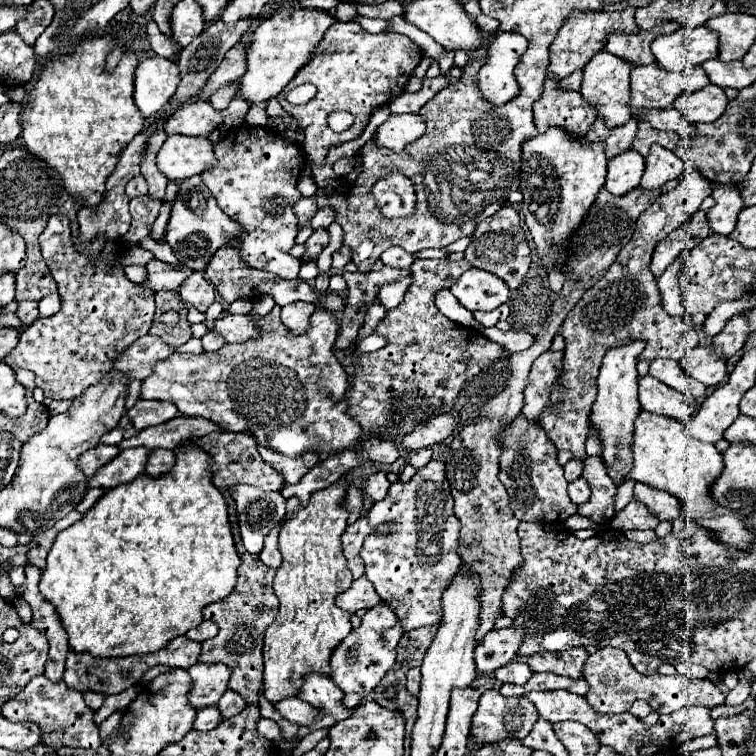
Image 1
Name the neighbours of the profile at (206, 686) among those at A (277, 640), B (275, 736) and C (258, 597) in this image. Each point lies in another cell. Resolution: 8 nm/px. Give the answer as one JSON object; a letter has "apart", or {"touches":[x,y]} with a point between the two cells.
{"A":"apart","B":"apart","C":{"touches":[223,664]}}

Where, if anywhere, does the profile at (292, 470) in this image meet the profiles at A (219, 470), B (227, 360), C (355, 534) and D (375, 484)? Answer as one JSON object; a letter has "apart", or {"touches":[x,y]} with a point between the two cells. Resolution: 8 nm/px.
{"A":{"touches":[270,464]},"B":{"touches":[284,454]},"C":"apart","D":"apart"}

